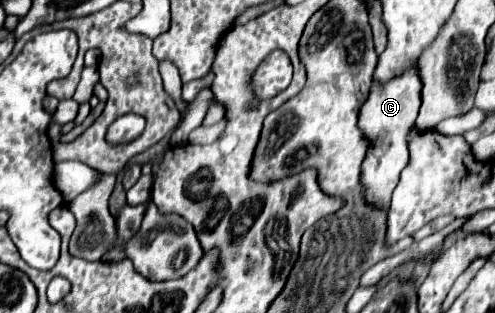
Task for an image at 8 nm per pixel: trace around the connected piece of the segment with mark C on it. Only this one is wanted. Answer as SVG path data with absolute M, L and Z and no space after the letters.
M416 64L404 70L398 78L392 78L390 82L380 84L374 80L370 86L368 100L360 110L358 126L362 128L364 136L370 140L370 148L362 164L362 188L366 190L366 198L384 210L390 208L392 192L408 160L406 138L420 110L420 90L422 90L422 82L418 82L418 64Z

